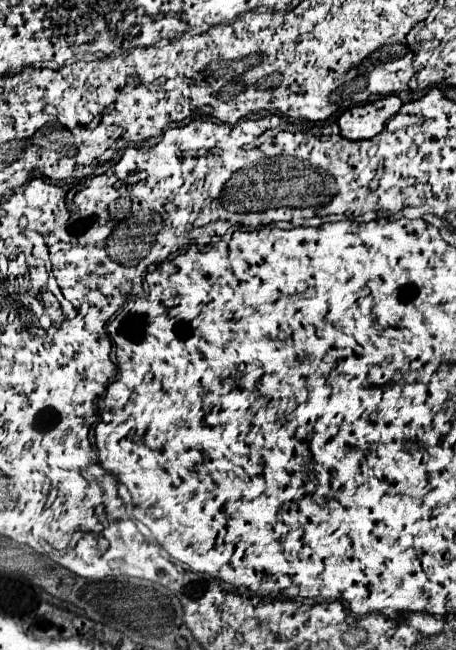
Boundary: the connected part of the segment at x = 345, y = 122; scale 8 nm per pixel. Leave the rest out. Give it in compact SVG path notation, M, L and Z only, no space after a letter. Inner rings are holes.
M385 96L377 102L369 102L345 110L337 120L341 128L341 136L349 140L367 140L377 136L383 130L385 122L399 112L401 104L403 102L397 96Z

